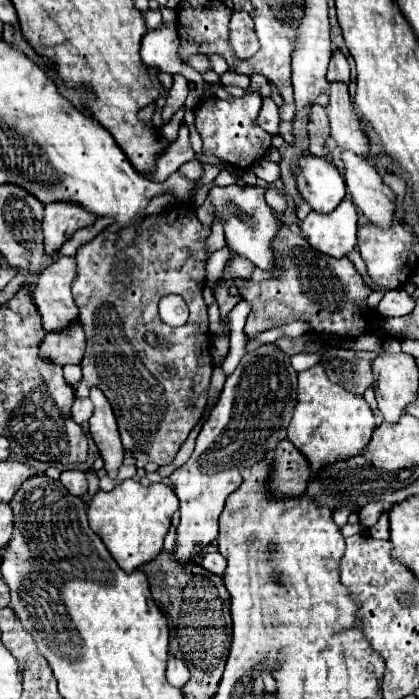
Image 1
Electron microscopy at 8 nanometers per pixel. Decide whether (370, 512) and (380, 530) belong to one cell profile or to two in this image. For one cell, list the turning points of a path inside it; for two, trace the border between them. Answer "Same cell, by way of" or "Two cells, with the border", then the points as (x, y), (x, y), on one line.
Two cells, with the border (369, 528), (373, 527), (378, 522), (378, 519), (382, 516), (382, 513), (386, 511)

